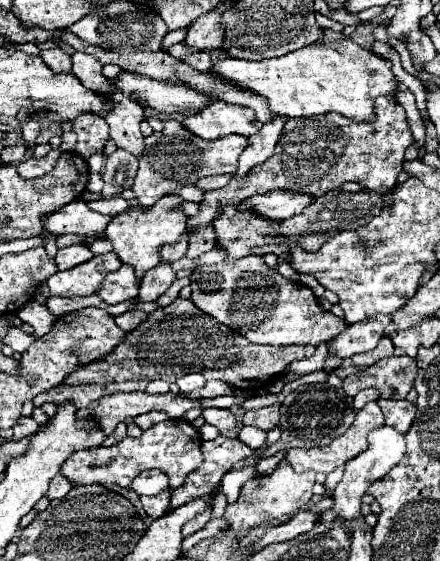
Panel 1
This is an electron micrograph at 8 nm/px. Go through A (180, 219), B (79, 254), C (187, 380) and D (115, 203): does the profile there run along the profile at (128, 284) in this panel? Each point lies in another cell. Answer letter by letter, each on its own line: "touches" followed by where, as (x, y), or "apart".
A: touches (133, 269)
B: apart
C: apart
D: apart

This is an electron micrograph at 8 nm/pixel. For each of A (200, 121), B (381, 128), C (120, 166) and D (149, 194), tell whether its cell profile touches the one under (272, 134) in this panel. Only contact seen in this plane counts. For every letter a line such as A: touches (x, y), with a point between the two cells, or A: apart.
A: touches (257, 132)
B: touches (266, 159)
C: apart
D: touches (241, 154)

